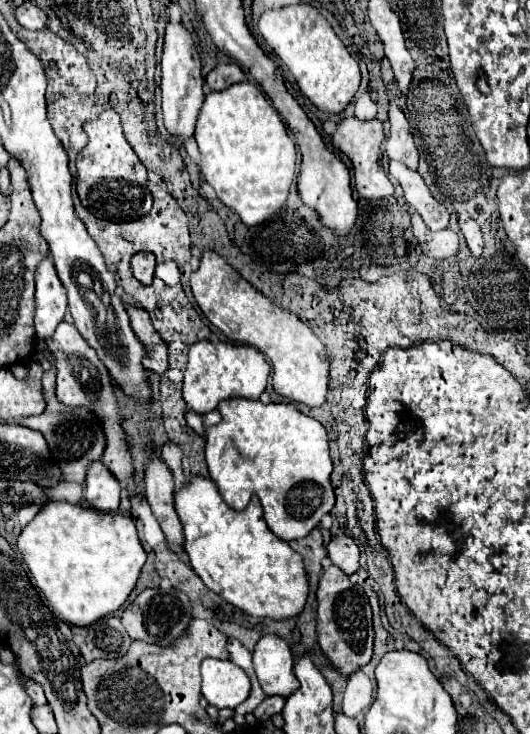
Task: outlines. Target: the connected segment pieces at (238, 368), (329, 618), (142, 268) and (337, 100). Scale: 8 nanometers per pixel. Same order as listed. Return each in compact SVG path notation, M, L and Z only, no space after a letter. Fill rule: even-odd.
M199 340L189 348L189 362L183 376L183 398L187 406L199 414L215 410L221 400L233 396L257 400L267 386L269 370L271 368L265 356L251 346L239 346L231 342L213 344L209 340Z
M329 566L319 578L317 588L317 636L325 656L337 666L343 676L349 676L355 668L365 666L371 660L373 650L373 624L371 606L363 588L355 586L347 574L337 566Z
M137 252L131 258L131 272L141 284L149 286L153 282L153 270L155 270L155 256L151 252Z
M293 4L265 10L259 18L259 32L273 48L275 56L289 68L299 90L325 114L341 114L359 88L361 72L355 58L347 52L333 26L311 4Z

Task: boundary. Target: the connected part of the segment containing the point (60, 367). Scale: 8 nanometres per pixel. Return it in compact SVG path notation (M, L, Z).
M61 322L57 326L55 336L47 340L47 348L57 358L57 400L67 406L81 406L99 420L99 426L103 428L103 434L107 438L107 446L101 456L101 462L127 492L135 492L137 484L135 484L133 458L131 458L127 436L125 436L123 418L119 414L121 410L117 404L117 396L115 396L111 376L105 364L99 360L97 352L85 342L85 338L77 332L77 328L67 322Z

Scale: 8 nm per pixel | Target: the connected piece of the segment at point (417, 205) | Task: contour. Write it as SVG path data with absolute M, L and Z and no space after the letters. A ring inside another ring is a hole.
M389 160L389 172L401 184L405 200L421 214L431 230L443 230L449 226L449 212L431 196L425 180L417 170L407 168L403 162Z

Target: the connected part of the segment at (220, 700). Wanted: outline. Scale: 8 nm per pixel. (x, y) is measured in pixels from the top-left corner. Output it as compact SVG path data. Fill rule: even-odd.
M205 658L201 664L201 692L215 708L235 710L249 696L251 682L243 668L231 660Z

